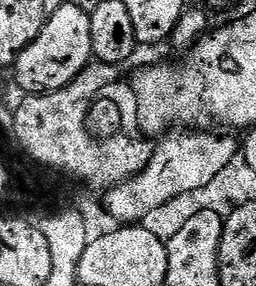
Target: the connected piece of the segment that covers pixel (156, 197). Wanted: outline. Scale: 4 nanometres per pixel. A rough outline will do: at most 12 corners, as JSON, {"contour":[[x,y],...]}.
{"contour":[[225,128],[174,130],[140,175],[107,189],[132,226],[204,188],[239,155]]}

